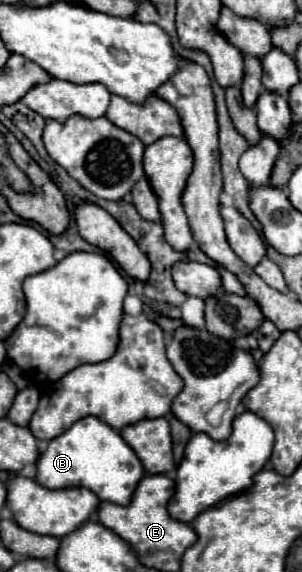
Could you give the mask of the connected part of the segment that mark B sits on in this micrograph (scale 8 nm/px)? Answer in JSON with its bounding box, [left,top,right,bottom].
[37,417,145,505]

